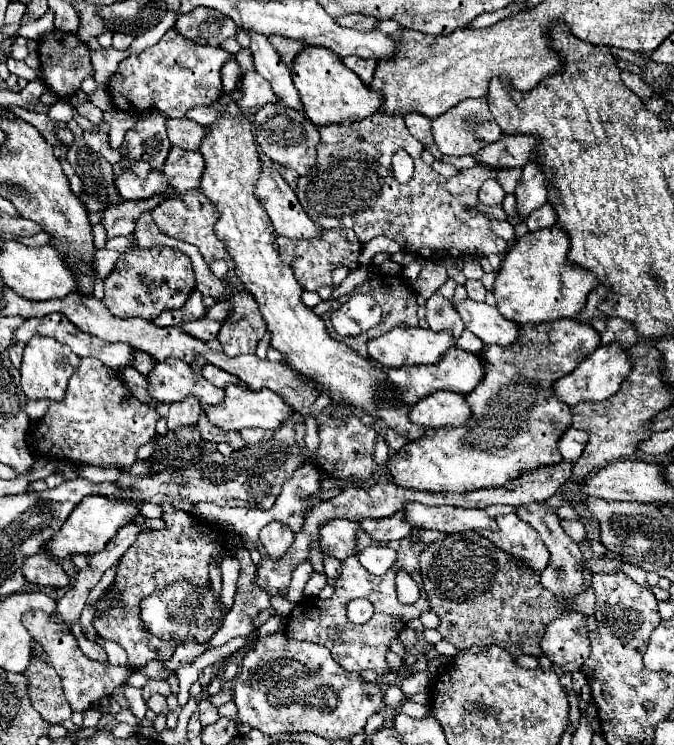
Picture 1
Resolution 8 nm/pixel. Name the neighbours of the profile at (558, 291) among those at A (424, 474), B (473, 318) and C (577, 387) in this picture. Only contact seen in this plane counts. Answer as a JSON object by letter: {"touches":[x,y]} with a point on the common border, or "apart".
{"A":{"touches":[547,321]},"B":{"touches":[505,317]},"C":"apart"}

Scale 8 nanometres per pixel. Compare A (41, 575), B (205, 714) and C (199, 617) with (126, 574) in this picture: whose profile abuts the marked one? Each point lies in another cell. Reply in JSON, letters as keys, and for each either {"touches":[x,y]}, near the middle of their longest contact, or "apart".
{"A":"apart","B":"apart","C":{"touches":[160,590]}}

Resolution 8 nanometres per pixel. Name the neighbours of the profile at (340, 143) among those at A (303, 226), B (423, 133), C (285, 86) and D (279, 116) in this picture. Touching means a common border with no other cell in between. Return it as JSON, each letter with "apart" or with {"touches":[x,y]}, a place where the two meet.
{"A":{"touches":[306,212]},"B":{"touches":[410,132]},"C":"apart","D":{"touches":[315,152]}}

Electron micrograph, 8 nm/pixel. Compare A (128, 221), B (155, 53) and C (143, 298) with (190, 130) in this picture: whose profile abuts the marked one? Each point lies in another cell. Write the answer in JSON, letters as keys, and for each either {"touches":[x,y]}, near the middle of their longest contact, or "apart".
{"A":"apart","B":{"touches":[177,118]},"C":"apart"}

